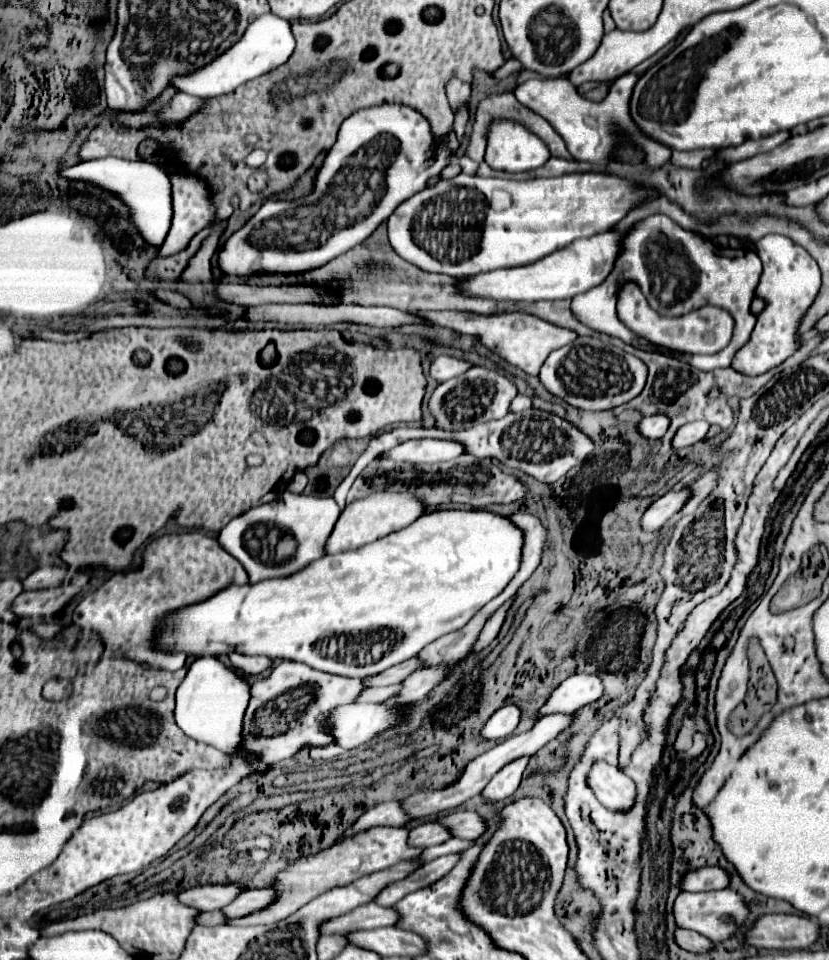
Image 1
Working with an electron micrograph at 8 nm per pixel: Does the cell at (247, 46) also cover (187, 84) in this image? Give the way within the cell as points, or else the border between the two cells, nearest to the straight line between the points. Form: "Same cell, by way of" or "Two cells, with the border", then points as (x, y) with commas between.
Same cell, by way of (219, 70)

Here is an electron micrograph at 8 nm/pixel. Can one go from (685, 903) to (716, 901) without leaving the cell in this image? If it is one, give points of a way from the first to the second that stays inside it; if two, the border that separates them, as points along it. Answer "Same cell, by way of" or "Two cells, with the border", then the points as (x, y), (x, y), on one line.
Same cell, by way of (697, 911)

